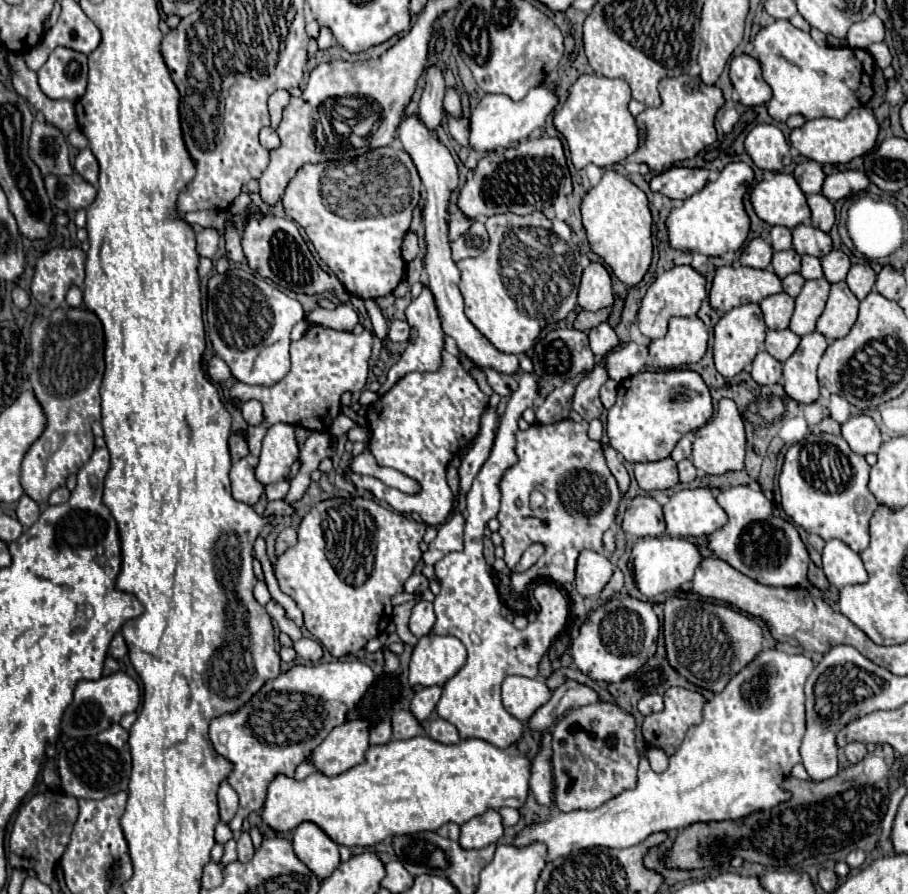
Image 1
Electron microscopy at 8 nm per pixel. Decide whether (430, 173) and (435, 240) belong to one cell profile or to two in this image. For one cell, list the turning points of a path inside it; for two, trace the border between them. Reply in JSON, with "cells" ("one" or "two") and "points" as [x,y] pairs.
{"cells":"one","points":[[432,207]]}

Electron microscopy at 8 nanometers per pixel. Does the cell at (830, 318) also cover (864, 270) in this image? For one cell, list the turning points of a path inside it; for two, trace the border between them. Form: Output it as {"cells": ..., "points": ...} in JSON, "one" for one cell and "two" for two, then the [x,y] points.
{"cells":"two","points":[[845,281],[846,284],[850,287],[850,290],[854,293],[854,296],[856,296],[856,298],[858,298],[858,300],[860,301]]}

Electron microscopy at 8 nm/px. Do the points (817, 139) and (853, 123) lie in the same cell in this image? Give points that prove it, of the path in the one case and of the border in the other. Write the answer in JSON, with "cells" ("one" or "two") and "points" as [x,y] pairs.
{"cells":"one","points":[[829,134],[852,139]]}

